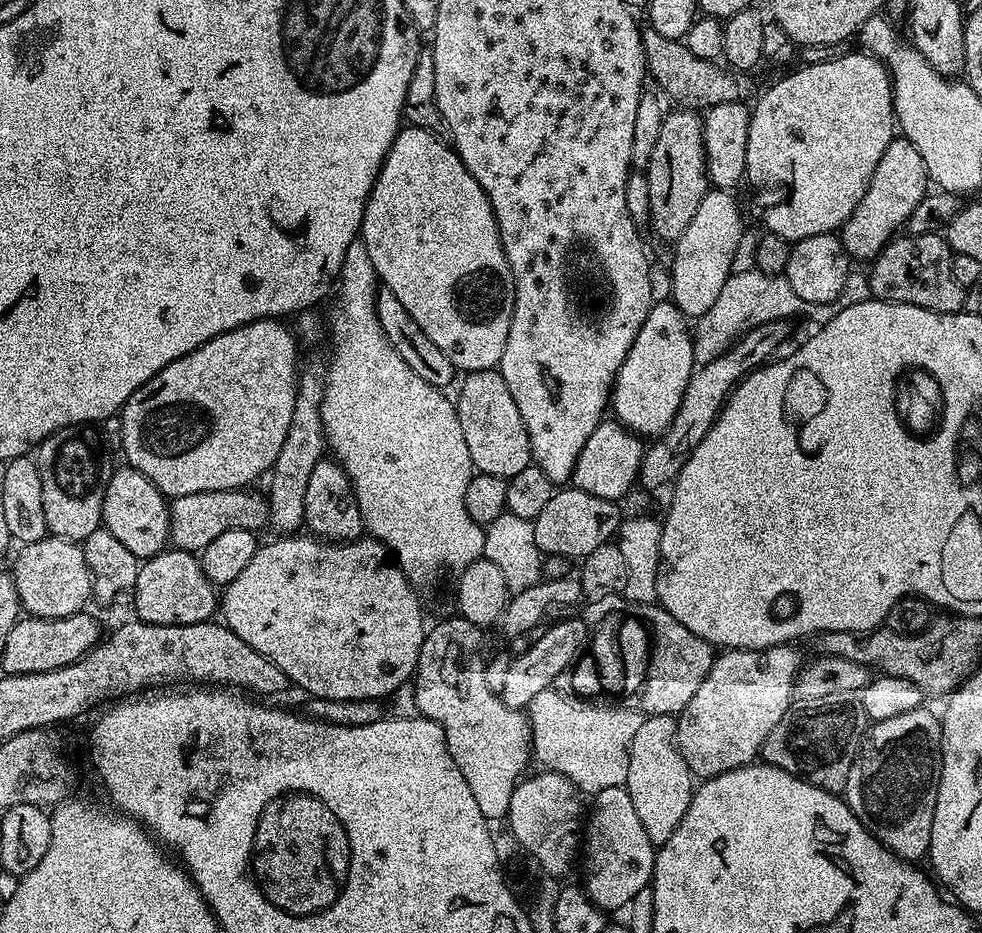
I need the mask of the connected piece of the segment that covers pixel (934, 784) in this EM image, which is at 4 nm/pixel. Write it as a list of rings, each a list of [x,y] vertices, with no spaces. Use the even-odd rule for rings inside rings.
[[[927,706],[906,710],[906,714],[898,714],[895,718],[875,721],[865,731],[846,778],[842,799],[848,803],[848,809],[864,823],[870,835],[878,838],[878,842],[900,860],[920,862],[928,855],[940,781],[940,722],[941,717],[937,713],[935,716]]]

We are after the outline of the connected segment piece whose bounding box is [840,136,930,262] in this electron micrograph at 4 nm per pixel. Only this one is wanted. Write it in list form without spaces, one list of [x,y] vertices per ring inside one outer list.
[[[903,136],[895,137],[879,159],[866,194],[840,230],[849,257],[865,262],[875,259],[877,253],[897,233],[895,231],[905,225],[914,208],[927,195],[929,186],[928,172],[918,150]]]

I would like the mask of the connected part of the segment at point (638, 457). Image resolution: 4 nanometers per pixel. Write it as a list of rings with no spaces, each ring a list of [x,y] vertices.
[[[612,418],[600,421],[599,426],[586,438],[586,446],[578,454],[578,462],[572,471],[571,483],[577,488],[586,490],[598,498],[623,501],[623,496],[637,483],[640,474],[640,463],[646,451],[641,437],[628,431],[623,424]]]

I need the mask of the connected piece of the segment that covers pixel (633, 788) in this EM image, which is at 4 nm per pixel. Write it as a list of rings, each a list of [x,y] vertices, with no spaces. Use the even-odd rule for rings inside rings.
[[[670,715],[645,717],[634,734],[627,764],[625,788],[641,819],[642,828],[653,847],[659,848],[674,834],[689,809],[694,791],[694,777],[677,748],[677,719]]]

